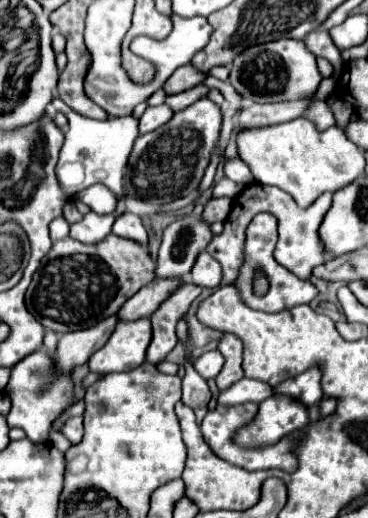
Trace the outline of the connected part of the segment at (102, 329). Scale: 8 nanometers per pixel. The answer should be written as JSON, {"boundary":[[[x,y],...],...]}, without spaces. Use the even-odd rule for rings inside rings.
{"boundary":[[[112,315],[102,323],[96,323],[96,327],[62,335],[58,341],[58,351],[54,353],[58,369],[72,371],[76,365],[86,363],[92,353],[96,353],[100,347],[106,345],[118,321],[120,321],[118,315]]]}

